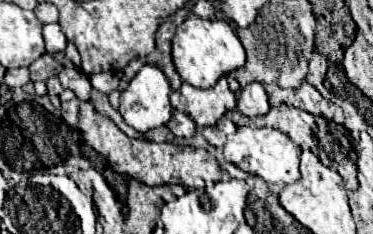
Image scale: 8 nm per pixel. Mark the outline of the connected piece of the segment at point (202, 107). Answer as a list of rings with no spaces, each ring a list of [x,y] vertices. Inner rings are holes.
[[[223,76],[213,88],[201,90],[187,82],[183,82],[181,90],[171,96],[173,108],[189,114],[197,126],[215,126],[219,118],[237,106],[235,94],[227,86],[227,78]]]

